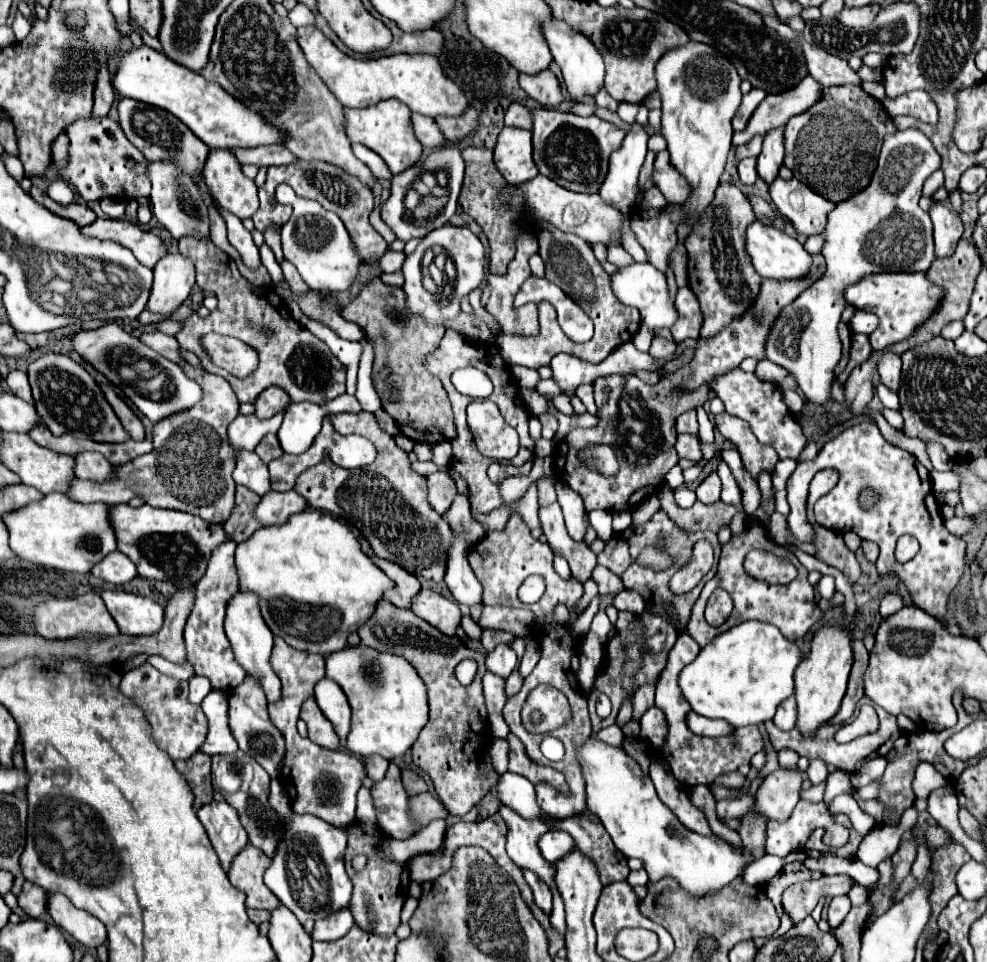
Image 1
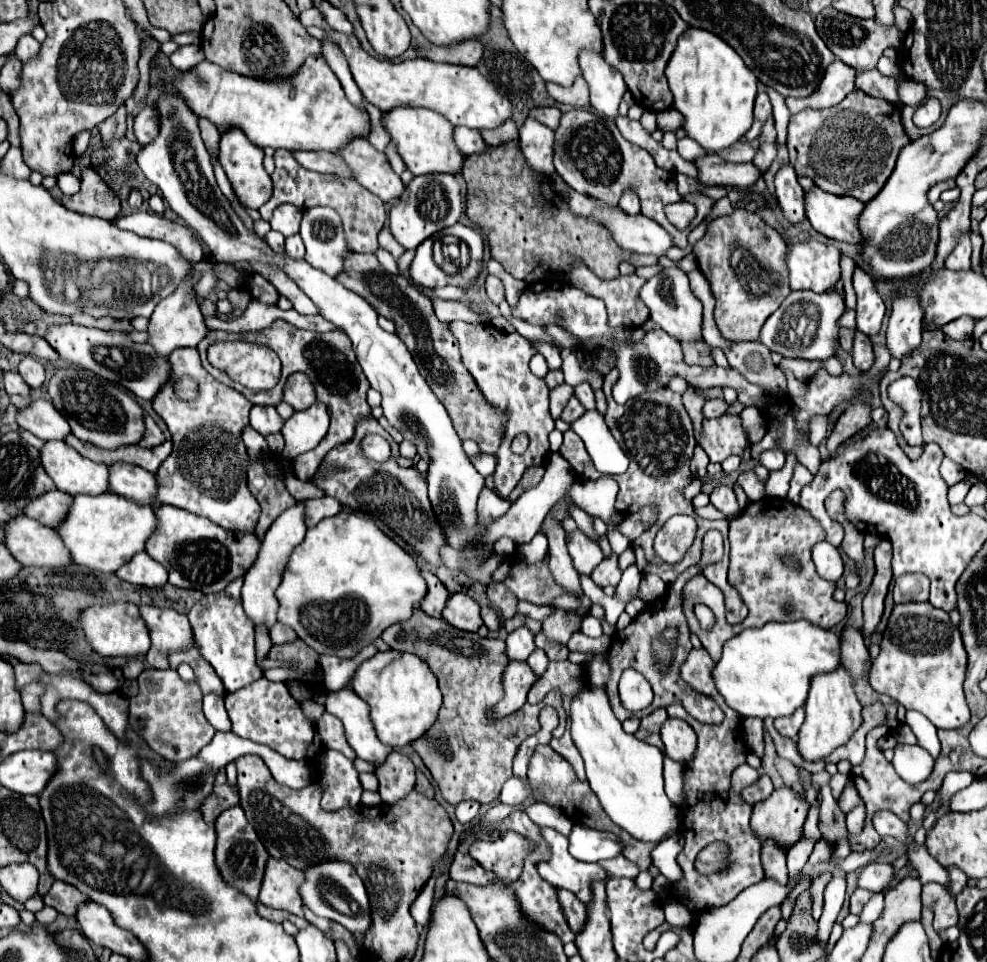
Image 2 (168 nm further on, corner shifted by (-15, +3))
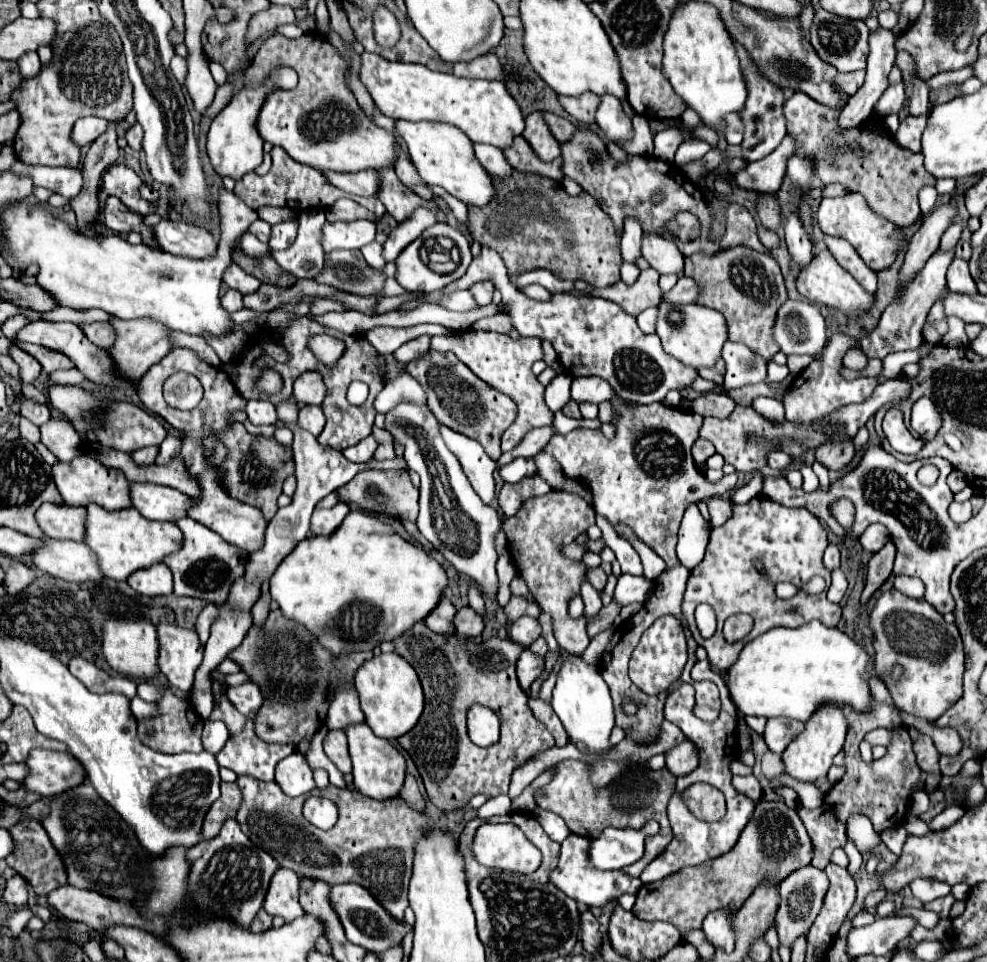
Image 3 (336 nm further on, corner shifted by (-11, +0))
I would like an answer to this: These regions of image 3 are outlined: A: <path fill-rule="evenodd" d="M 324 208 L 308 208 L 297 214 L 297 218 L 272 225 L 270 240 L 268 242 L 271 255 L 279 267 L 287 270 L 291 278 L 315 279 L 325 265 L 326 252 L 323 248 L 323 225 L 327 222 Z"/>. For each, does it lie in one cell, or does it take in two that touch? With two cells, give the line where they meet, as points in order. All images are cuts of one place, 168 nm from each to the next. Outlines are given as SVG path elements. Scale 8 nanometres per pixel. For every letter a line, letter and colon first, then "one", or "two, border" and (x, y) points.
A: two, border (297, 218), (297, 232), (292, 243), (283, 249), (270, 250)

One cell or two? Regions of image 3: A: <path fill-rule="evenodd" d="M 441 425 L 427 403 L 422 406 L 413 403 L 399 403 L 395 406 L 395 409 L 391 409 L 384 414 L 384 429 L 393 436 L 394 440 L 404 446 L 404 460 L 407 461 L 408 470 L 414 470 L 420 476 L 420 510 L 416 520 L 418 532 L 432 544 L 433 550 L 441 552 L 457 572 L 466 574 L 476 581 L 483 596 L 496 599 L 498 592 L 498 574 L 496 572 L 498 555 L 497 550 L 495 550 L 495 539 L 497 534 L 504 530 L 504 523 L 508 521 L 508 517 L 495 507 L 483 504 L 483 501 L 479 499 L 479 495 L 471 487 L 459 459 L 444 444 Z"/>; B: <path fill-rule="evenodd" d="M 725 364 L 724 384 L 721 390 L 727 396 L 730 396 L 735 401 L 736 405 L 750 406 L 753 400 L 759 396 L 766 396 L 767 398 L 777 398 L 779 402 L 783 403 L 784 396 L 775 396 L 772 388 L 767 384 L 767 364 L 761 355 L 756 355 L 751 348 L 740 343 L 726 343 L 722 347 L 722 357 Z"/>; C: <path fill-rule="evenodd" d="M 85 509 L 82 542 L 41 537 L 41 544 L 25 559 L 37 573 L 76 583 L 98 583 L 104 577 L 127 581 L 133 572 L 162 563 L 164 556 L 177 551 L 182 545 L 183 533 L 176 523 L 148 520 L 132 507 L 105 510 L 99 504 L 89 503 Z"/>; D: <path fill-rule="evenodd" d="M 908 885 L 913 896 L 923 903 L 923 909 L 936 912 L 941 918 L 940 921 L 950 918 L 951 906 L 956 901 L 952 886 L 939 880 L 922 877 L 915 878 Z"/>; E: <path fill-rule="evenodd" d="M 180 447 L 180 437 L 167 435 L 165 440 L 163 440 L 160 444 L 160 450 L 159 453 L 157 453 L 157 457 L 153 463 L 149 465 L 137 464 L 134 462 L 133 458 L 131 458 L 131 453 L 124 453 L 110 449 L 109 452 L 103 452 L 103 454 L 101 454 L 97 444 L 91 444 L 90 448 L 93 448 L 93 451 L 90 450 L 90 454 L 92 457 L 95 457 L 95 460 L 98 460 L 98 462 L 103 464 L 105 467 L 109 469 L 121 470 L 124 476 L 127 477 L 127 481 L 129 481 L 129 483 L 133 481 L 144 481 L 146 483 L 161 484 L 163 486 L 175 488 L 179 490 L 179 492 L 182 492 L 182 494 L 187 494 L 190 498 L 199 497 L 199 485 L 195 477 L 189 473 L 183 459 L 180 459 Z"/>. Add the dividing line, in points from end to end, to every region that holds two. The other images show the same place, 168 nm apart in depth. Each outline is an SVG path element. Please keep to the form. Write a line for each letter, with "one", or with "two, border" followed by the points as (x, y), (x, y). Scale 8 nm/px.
A: one
B: two, border (766, 384), (761, 381), (740, 387), (731, 387), (724, 391)
C: two, border (82, 540), (94, 554), (98, 569), (104, 576)
D: two, border (952, 893), (937, 897), (923, 903)
E: one

